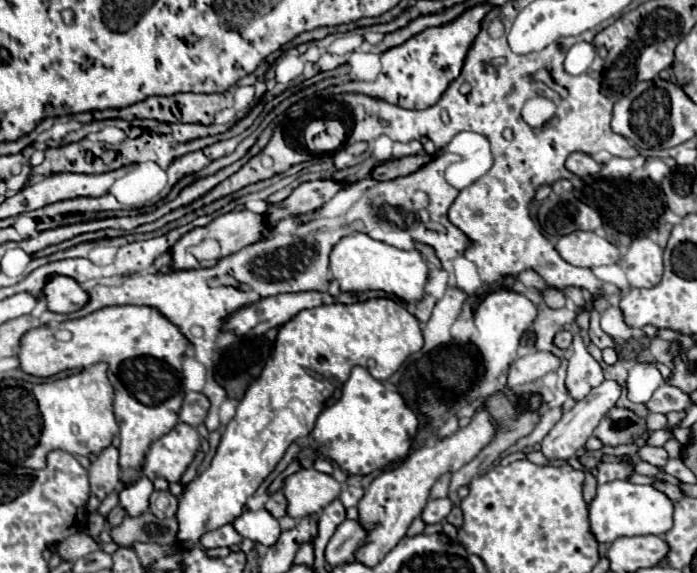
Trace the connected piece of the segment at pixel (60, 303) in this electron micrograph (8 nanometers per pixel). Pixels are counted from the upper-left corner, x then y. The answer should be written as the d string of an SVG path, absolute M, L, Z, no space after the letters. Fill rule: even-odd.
M53 276L47 282L43 294L51 312L69 314L77 312L79 308L83 308L83 304L87 304L87 292L67 276Z

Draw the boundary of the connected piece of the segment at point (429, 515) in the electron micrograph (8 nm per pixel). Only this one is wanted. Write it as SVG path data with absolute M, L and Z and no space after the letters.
M439 498L439 500L429 500L421 512L421 520L425 524L437 524L443 522L445 516L451 512L453 504L449 498Z

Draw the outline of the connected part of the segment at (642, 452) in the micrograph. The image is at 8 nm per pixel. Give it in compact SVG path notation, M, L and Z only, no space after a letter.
M645 444L645 446L639 448L637 454L639 454L641 460L645 460L645 462L649 462L653 466L659 466L659 468L663 468L665 462L667 462L667 452L663 448L657 448L657 446Z

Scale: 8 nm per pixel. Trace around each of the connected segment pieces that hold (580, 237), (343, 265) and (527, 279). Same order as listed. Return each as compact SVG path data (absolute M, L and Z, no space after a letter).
M573 232L557 240L561 258L573 266L595 268L619 262L619 248L595 232Z
M367 234L345 236L339 240L339 244L335 244L331 252L331 272L333 278L341 284L343 292L379 290L407 304L423 300L423 286L429 276L427 262L419 250L399 250L385 242L373 240Z
M525 270L525 272L521 272L515 280L517 280L517 282L521 282L523 286L537 288L537 290L541 290L541 288L549 288L549 286L545 284L545 280L543 280L537 272L533 272L533 270Z

